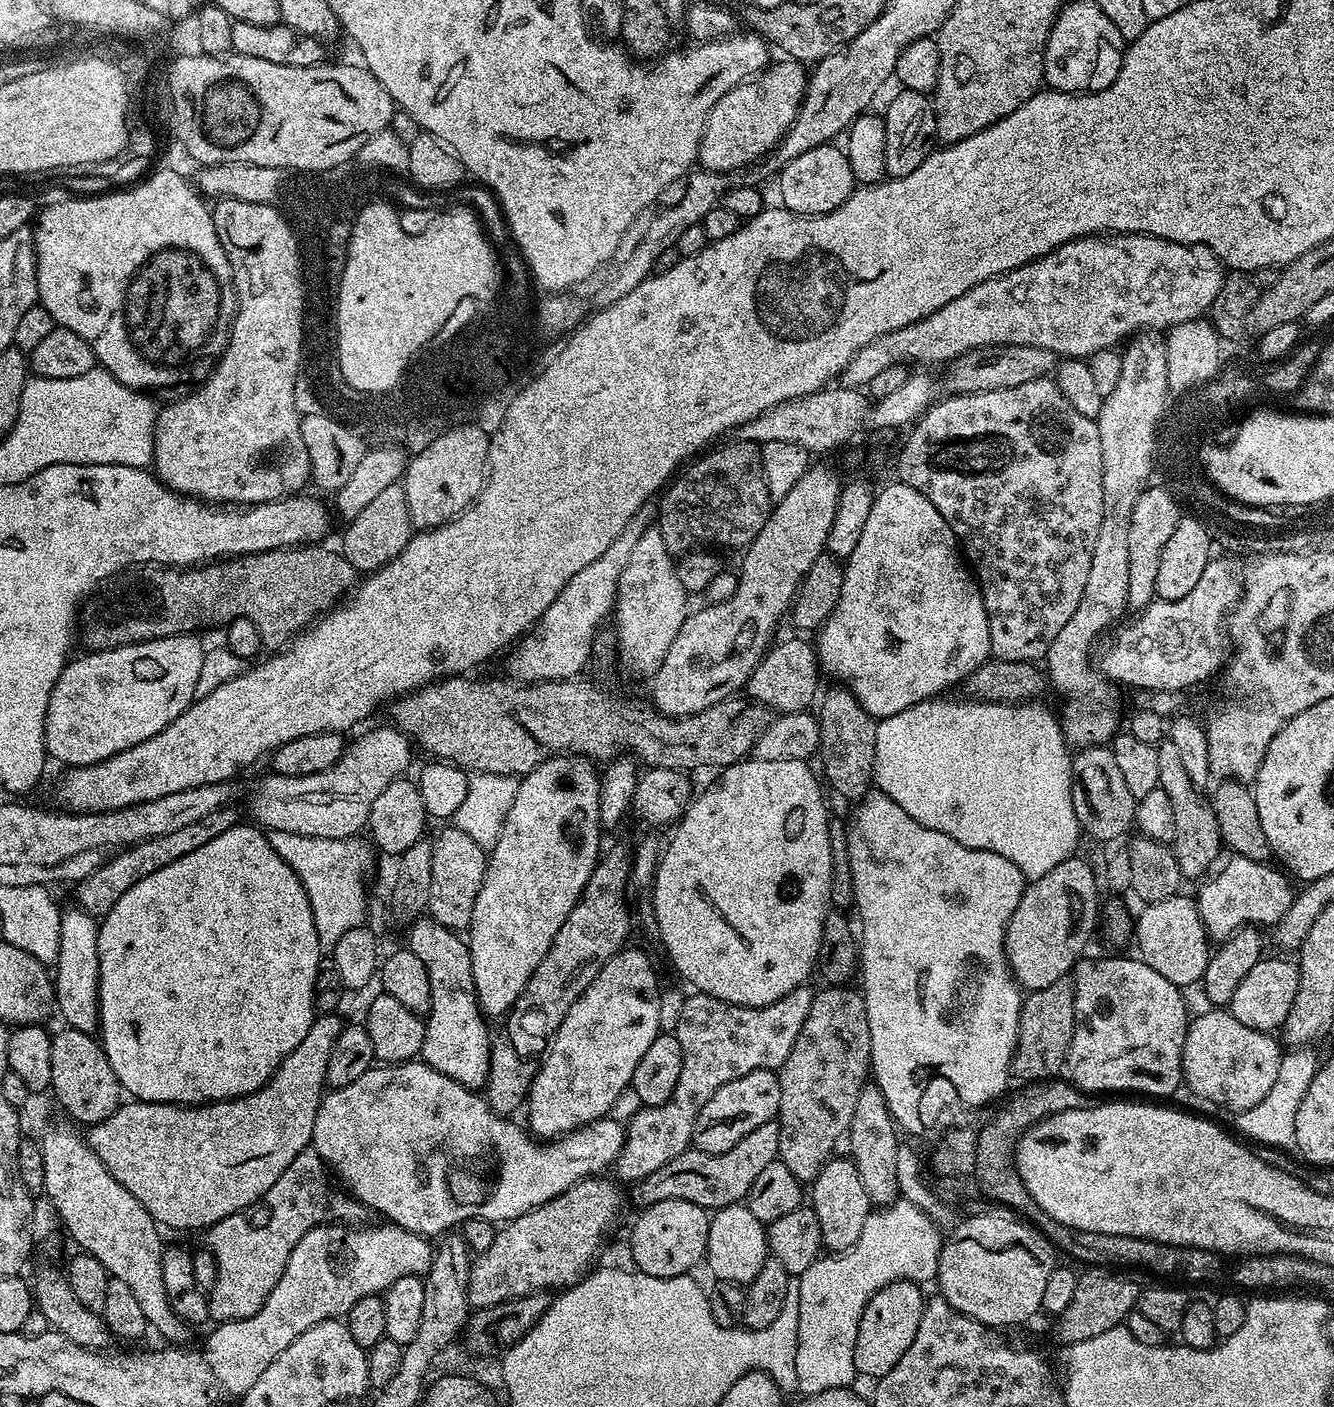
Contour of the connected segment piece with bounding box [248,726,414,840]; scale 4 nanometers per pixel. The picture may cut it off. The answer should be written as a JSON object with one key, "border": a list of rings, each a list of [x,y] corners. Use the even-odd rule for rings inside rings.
{"border":[[[395,726],[372,728],[365,736],[358,737],[353,744],[351,741],[345,747],[338,762],[334,762],[330,770],[322,770],[318,774],[306,774],[298,778],[268,774],[265,780],[257,782],[256,789],[248,800],[248,812],[253,816],[251,819],[264,830],[302,834],[314,838],[353,839],[359,833],[356,831],[367,825],[368,815],[374,806],[374,798],[378,798],[378,794],[382,794],[382,790],[390,786],[390,782],[401,779],[407,773],[404,771],[412,760],[412,751],[414,748],[408,737]]]}

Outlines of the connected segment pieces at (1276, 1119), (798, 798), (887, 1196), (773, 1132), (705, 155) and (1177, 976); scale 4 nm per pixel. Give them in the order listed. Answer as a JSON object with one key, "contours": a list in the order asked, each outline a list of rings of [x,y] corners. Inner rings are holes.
{"contours":[[[[1311,1047],[1285,1051],[1280,1057],[1278,1078],[1274,1078],[1270,1094],[1266,1094],[1266,1098],[1262,1098],[1258,1106],[1239,1113],[1240,1128],[1249,1136],[1249,1141],[1261,1140],[1261,1145],[1271,1146],[1277,1150],[1288,1147],[1291,1149],[1295,1145],[1294,1118],[1298,1114],[1298,1106],[1302,1106],[1302,1098],[1306,1098],[1306,1090],[1310,1090],[1310,1082],[1314,1082],[1318,1067],[1318,1059],[1316,1060],[1312,1051]]],[[[745,758],[738,764],[732,764],[717,775],[720,777],[701,796],[699,793],[693,799],[675,825],[676,833],[673,834],[672,841],[663,845],[660,865],[656,867],[656,877],[650,885],[652,912],[656,915],[660,940],[664,943],[673,966],[680,971],[682,979],[693,984],[696,992],[704,992],[722,1002],[738,1006],[761,1008],[770,1006],[775,1000],[781,1000],[783,996],[790,994],[790,990],[805,987],[809,983],[808,975],[817,971],[822,946],[822,922],[826,922],[831,905],[832,858],[828,829],[830,814],[824,805],[825,789],[818,776],[816,781],[815,774],[808,767],[802,760],[762,762],[755,758]]],[[[875,1082],[862,1086],[862,1094],[858,1094],[858,1102],[854,1105],[854,1118],[846,1133],[846,1145],[850,1158],[858,1170],[858,1178],[862,1178],[862,1186],[866,1186],[866,1194],[873,1205],[887,1206],[900,1196],[897,1173],[897,1150],[901,1141],[896,1138],[897,1125],[888,1112],[888,1103],[882,1090]]],[[[777,1121],[758,1126],[757,1130],[751,1131],[741,1142],[722,1154],[706,1154],[692,1146],[687,1152],[678,1154],[678,1158],[670,1158],[666,1166],[658,1166],[654,1174],[646,1174],[646,1178],[633,1183],[632,1200],[640,1210],[667,1200],[694,1202],[694,1206],[705,1210],[725,1208],[747,1197],[755,1178],[779,1157],[779,1153],[780,1126]]],[[[791,58],[781,61],[781,64],[773,63],[759,76],[722,94],[722,98],[714,102],[714,110],[710,110],[706,118],[700,139],[698,164],[701,169],[732,174],[735,168],[744,168],[755,160],[763,161],[788,133],[798,114],[800,103],[804,101],[809,73],[803,63]]],[[[1177,894],[1162,902],[1144,904],[1140,917],[1136,920],[1136,926],[1134,920],[1137,948],[1135,951],[1139,959],[1154,966],[1154,970],[1158,970],[1162,978],[1177,986],[1199,985],[1203,981],[1210,955],[1210,937],[1196,909],[1196,901],[1191,895],[1184,895]]]]}

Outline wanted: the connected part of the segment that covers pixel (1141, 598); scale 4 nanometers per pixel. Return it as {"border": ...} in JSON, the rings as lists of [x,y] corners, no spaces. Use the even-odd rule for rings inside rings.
{"border":[[[1145,487],[1144,493],[1134,502],[1134,514],[1130,514],[1130,598],[1129,605],[1139,610],[1151,604],[1156,596],[1154,581],[1158,579],[1158,558],[1162,554],[1174,526],[1182,515],[1181,505],[1167,487]]]}

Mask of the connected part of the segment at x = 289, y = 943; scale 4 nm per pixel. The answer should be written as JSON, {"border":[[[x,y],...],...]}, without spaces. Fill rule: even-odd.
{"border":[[[237,822],[230,830],[222,830],[222,834],[218,834],[218,838],[210,838],[210,842],[202,842],[202,846],[198,846],[198,850],[190,850],[186,854],[182,854],[182,858],[170,862],[170,866],[162,866],[162,870],[154,870],[154,874],[146,874],[146,878],[134,882],[134,886],[130,886],[130,890],[126,890],[126,894],[122,894],[122,898],[118,898],[118,902],[114,902],[112,909],[99,921],[100,1027],[98,1029],[98,1039],[104,1046],[106,1058],[110,1058],[110,1066],[114,1066],[114,1074],[118,1078],[121,1089],[127,1095],[129,1092],[129,1097],[154,1102],[155,1104],[191,1106],[193,1104],[213,1104],[219,1100],[233,1100],[239,1096],[257,1092],[274,1074],[274,1070],[278,1070],[278,1066],[286,1058],[286,1054],[290,1054],[290,1050],[294,1050],[294,1046],[298,1046],[298,1042],[302,1042],[302,1038],[306,1038],[306,1030],[310,1030],[316,1007],[314,1002],[314,978],[318,974],[322,959],[322,949],[318,942],[318,930],[314,930],[314,914],[310,910],[310,898],[306,894],[298,874],[294,874],[290,865],[276,853],[274,846],[270,846],[267,835],[259,827],[253,826],[251,823],[248,824]]]}

